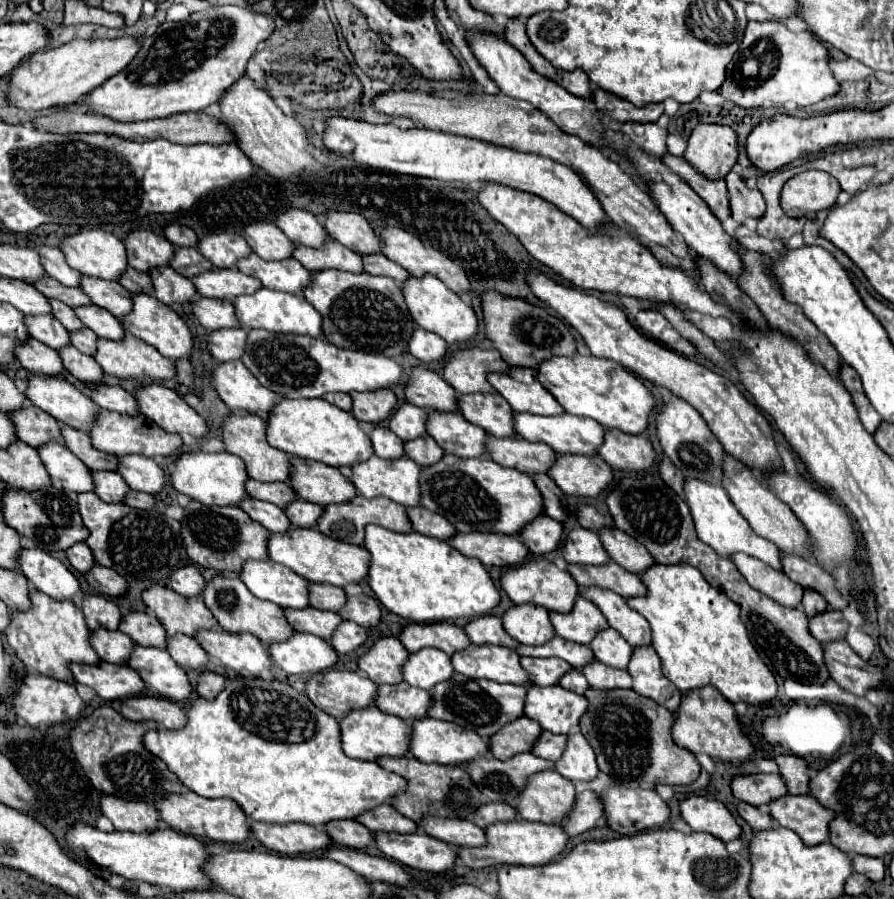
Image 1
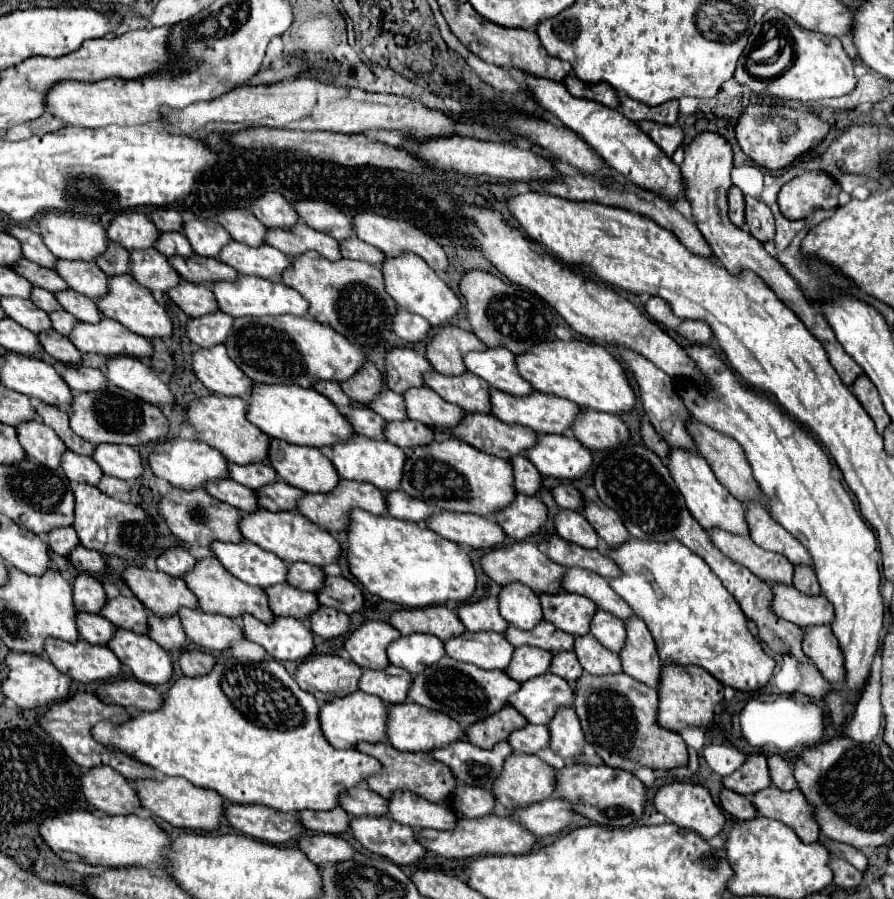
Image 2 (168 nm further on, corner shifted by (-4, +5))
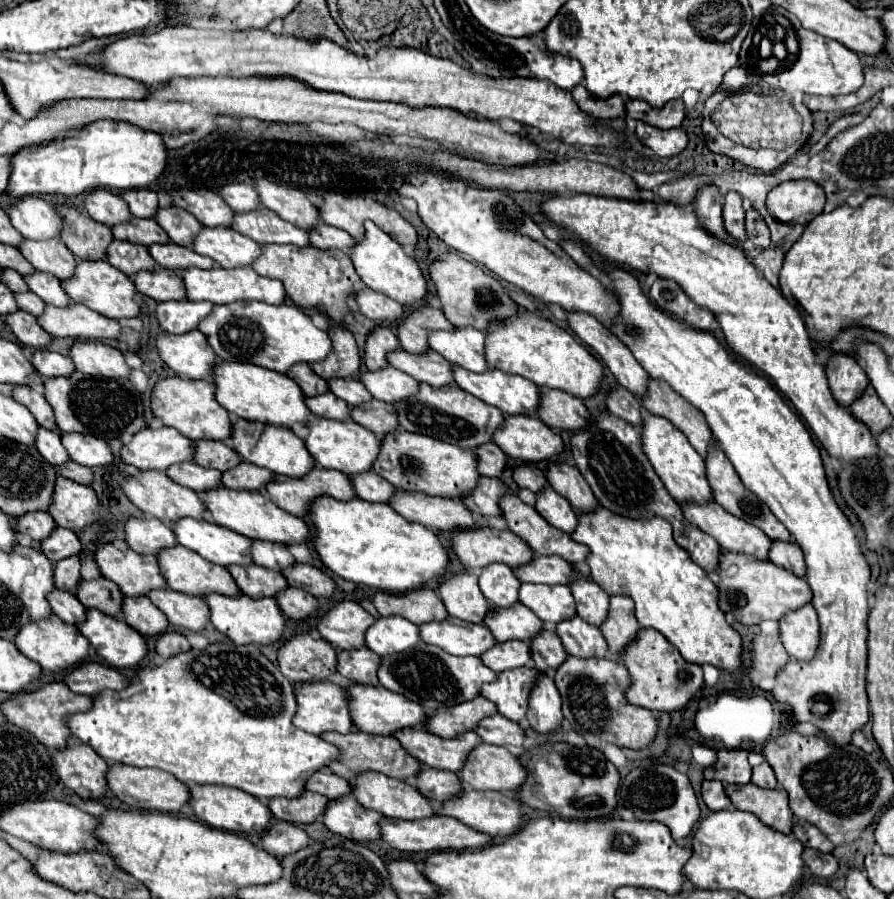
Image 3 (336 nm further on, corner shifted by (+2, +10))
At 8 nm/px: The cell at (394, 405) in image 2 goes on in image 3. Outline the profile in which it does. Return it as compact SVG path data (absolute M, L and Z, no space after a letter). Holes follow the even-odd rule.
M347 378L347 380L329 380L329 390L345 400L351 406L359 406L359 404L367 404L369 400L373 400L373 396L369 394L369 390L357 380L357 378Z

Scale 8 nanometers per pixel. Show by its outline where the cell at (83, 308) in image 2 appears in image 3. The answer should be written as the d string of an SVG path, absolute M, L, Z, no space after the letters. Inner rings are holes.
M35 272L33 276L27 276L25 282L29 284L31 292L35 292L47 304L53 304L53 306L59 306L59 308L67 308L71 304L71 298L63 290L61 282L57 278L53 278L53 274Z

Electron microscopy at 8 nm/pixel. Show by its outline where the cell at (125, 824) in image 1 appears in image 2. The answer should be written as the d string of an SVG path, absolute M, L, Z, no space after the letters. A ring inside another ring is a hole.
M93 767L81 773L81 787L87 801L107 815L129 815L139 805L131 783L111 767Z

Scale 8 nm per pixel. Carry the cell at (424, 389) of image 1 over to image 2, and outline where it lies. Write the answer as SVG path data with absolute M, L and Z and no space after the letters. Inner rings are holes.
M393 347L385 353L385 375L383 375L383 379L385 379L387 387L395 393L403 393L409 387L421 387L423 385L423 373L429 373L429 371L433 371L429 361L411 347Z

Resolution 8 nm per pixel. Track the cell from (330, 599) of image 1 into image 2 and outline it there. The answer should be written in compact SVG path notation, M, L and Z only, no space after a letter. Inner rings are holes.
M289 563L287 565L287 583L301 591L317 591L323 587L323 571L309 563Z

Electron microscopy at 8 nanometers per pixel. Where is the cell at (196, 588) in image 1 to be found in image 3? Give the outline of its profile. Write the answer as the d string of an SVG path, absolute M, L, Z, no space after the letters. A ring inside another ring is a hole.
M129 518L125 524L127 544L137 554L153 554L157 556L165 548L175 548L177 538L175 532L157 518Z

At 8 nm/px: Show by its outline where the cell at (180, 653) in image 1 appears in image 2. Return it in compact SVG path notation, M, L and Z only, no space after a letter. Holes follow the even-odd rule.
M155 613L147 615L149 637L159 643L163 649L183 649L187 643L187 635L181 627L179 617L159 617Z

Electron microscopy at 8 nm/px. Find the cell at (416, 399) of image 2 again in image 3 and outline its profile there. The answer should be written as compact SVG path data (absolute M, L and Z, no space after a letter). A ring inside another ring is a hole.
M389 366L381 372L361 372L359 380L369 388L369 392L383 402L395 404L411 398L419 392L419 382L405 372Z

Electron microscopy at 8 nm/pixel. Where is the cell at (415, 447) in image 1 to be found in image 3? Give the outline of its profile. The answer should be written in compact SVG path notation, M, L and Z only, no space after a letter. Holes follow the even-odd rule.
M371 400L369 404L353 406L351 416L357 424L371 430L377 438L383 438L385 434L395 432L399 428L397 410L391 404L385 404L379 400Z

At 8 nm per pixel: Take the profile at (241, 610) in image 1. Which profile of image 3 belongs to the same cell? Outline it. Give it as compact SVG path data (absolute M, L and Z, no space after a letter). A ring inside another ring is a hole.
M185 546L165 550L157 558L161 564L161 572L165 572L165 580L167 580L169 588L175 592L183 592L187 596L199 596L199 598L205 598L209 594L225 594L225 596L235 598L237 594L243 594L227 568L221 568L217 564L209 564L203 556L199 556L197 552L193 552Z

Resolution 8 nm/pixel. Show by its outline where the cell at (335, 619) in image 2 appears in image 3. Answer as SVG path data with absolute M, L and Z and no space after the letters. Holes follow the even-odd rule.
M287 588L285 592L277 594L277 602L287 618L305 620L319 610L319 600L309 596L309 592L301 592L299 588Z

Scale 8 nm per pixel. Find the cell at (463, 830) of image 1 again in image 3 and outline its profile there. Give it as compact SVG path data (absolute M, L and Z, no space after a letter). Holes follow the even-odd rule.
M365 772L353 780L353 796L359 804L387 818L419 820L433 816L431 802L403 780L389 778L377 772Z

